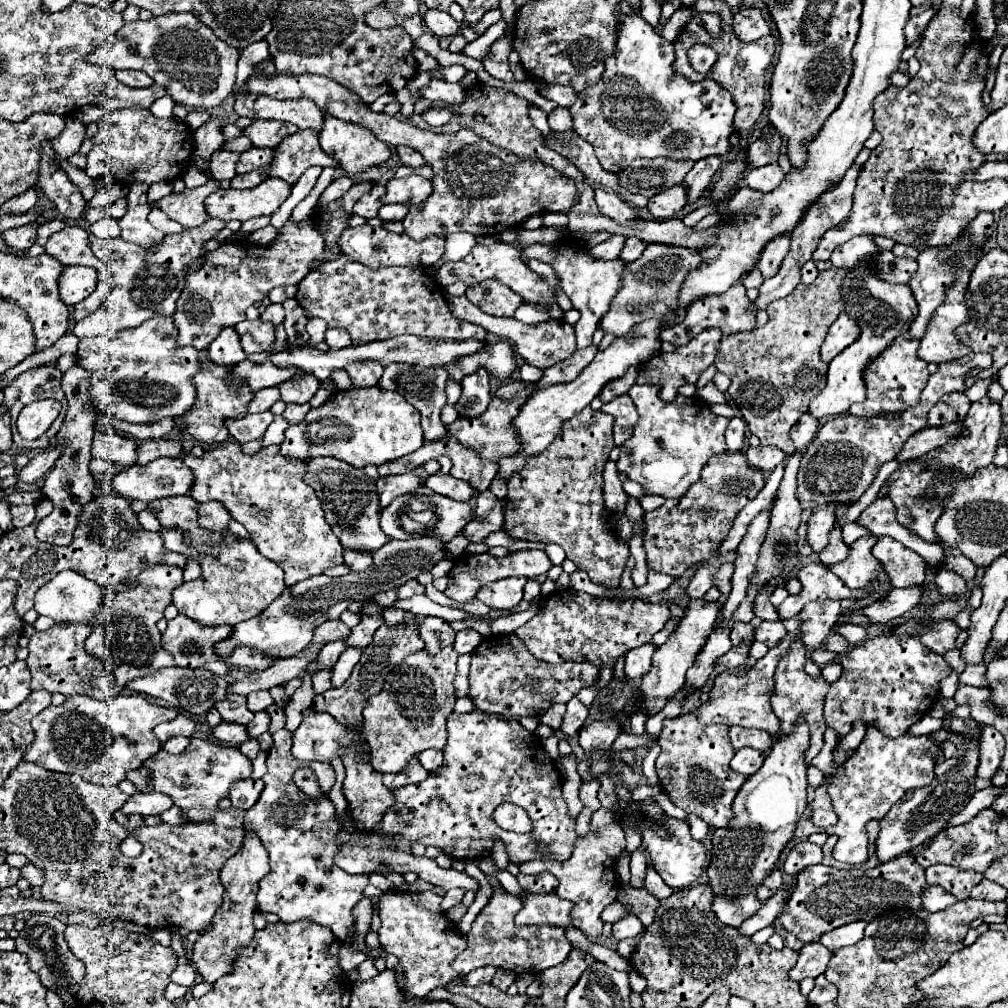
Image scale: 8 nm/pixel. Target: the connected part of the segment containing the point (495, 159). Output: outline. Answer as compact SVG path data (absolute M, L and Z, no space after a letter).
M255 69L245 81L243 93L269 95L273 99L309 97L317 103L319 109L343 121L359 123L371 129L381 141L389 145L407 145L419 151L427 165L433 167L433 193L421 205L409 207L409 213L403 219L405 233L415 241L425 241L431 235L447 237L449 233L457 231L469 231L475 235L501 233L503 229L521 225L523 219L531 215L567 213L577 193L575 185L555 169L543 165L541 161L529 163L511 151L493 147L473 129L459 129L457 133L423 131L411 123L371 111L359 101L357 95L353 95L353 91L345 89L329 77L311 73L303 73L303 77L293 77L289 73L263 75L259 69Z

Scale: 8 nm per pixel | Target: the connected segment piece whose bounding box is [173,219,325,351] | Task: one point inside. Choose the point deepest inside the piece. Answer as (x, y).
(238, 274)

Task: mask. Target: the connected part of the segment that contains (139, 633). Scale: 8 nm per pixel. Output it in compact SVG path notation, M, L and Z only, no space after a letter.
M155 565L145 569L139 575L139 583L129 591L113 591L105 593L107 601L99 615L95 617L95 625L91 635L87 637L87 651L105 661L107 667L115 671L117 685L123 689L131 679L151 675L163 667L175 665L169 651L161 647L161 633L155 623L163 617L167 605L171 605L171 593L175 587L183 583L183 571L179 567Z

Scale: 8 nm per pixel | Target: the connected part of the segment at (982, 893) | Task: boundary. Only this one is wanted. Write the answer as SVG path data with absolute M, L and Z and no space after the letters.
M983 879L973 891L971 891L973 899L987 899L987 901L1003 901L1005 899L1005 887Z

